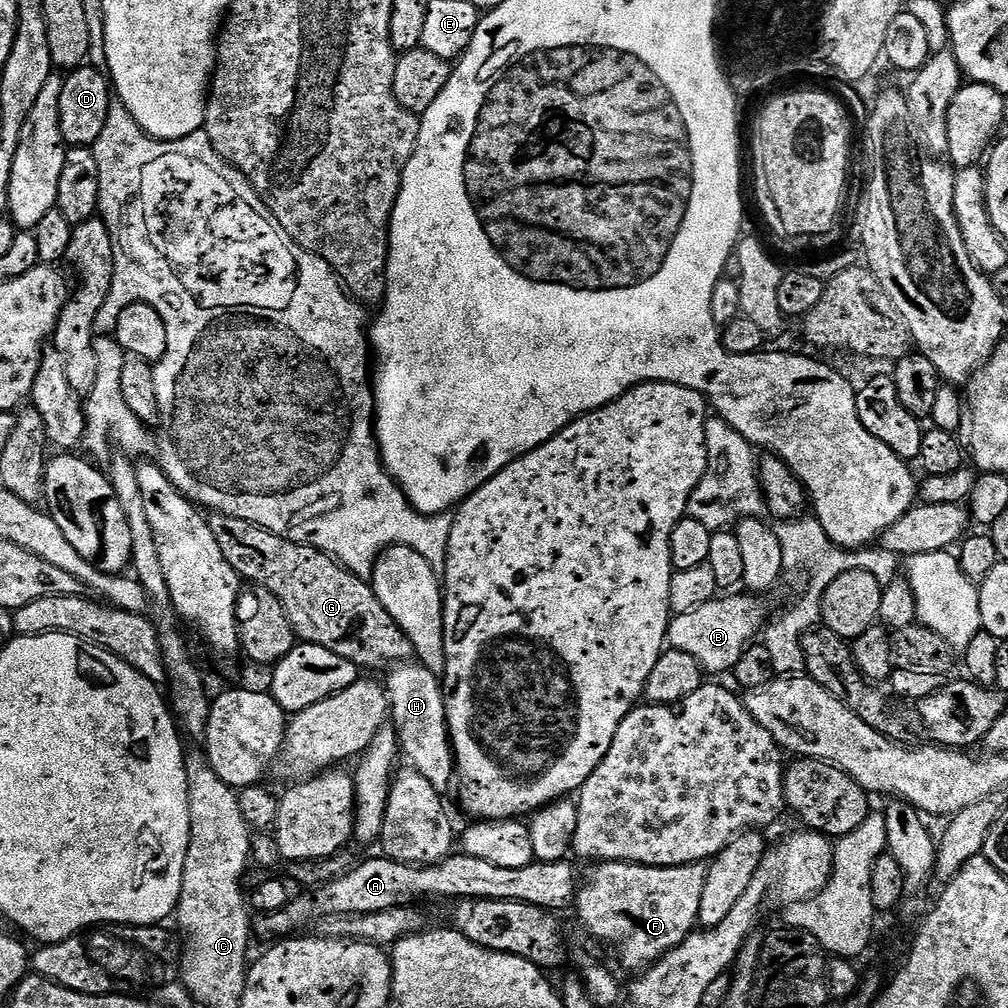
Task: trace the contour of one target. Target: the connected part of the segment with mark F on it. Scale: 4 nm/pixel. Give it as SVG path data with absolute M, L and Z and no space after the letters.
M605 860L583 873L574 897L574 909L596 940L616 951L620 964L632 974L651 968L698 928L698 905L706 887L708 864L646 866Z

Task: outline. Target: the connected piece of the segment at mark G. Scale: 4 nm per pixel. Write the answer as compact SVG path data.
M212 512L207 521L226 562L249 585L270 590L282 602L303 643L326 646L326 650L342 654L360 670L387 669L413 659L410 638L390 618L386 606L378 602L371 583L348 571L335 556L282 538L254 522L246 522L246 518Z

